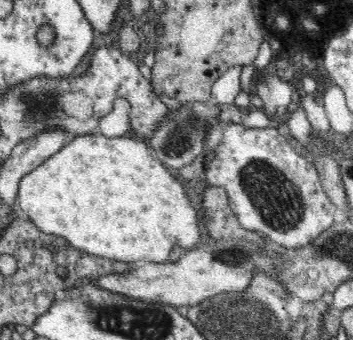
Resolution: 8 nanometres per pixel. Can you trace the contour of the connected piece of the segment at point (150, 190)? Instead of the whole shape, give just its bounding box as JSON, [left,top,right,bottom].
[18,132,202,266]

